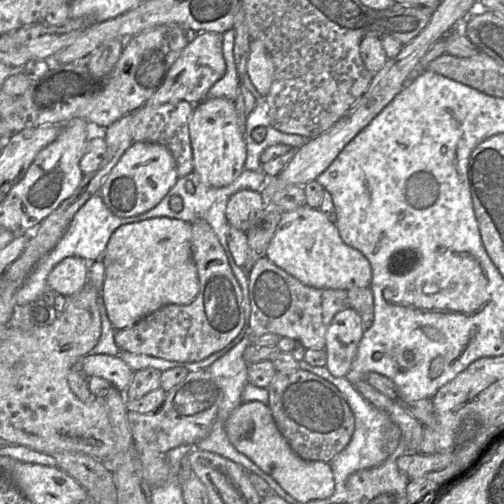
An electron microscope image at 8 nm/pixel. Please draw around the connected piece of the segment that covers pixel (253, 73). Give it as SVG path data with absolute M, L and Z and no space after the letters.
M258 40L250 42L247 75L257 92L266 97L274 79L274 65L264 45Z

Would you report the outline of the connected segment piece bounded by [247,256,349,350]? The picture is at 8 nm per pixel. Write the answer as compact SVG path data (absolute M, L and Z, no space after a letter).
M260 258L247 274L250 301L249 332L261 336L273 333L299 341L305 349L325 349L325 336L333 317L349 308L347 291L313 288L301 283L271 262Z

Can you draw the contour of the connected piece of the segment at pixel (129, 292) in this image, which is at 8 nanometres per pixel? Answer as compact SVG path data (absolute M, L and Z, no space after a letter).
M155 217L125 224L114 231L101 257L104 266L101 300L115 331L131 327L165 305L187 305L195 299L199 282L191 243L191 224L169 217Z

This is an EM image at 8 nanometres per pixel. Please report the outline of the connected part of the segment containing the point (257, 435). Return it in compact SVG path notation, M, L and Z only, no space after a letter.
M251 401L240 404L224 422L231 444L271 476L282 489L301 503L330 497L334 478L328 462L304 460L299 457L280 433L267 404Z

